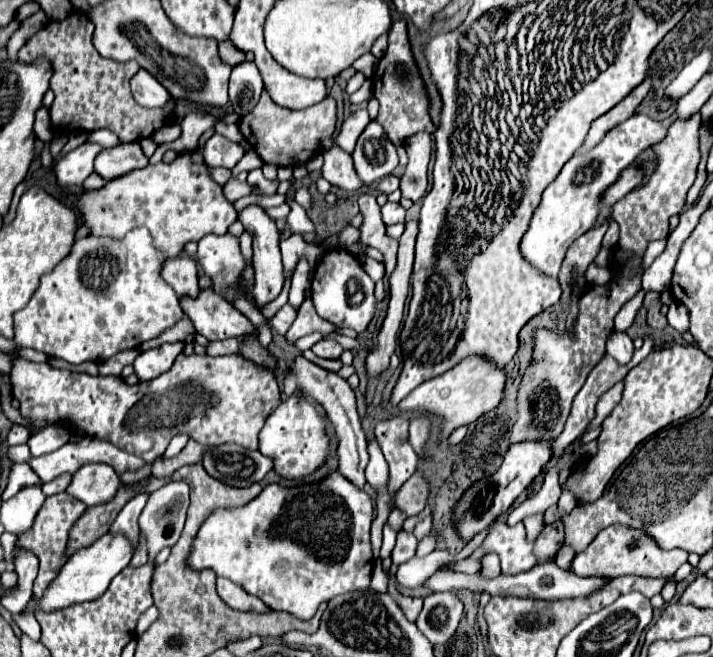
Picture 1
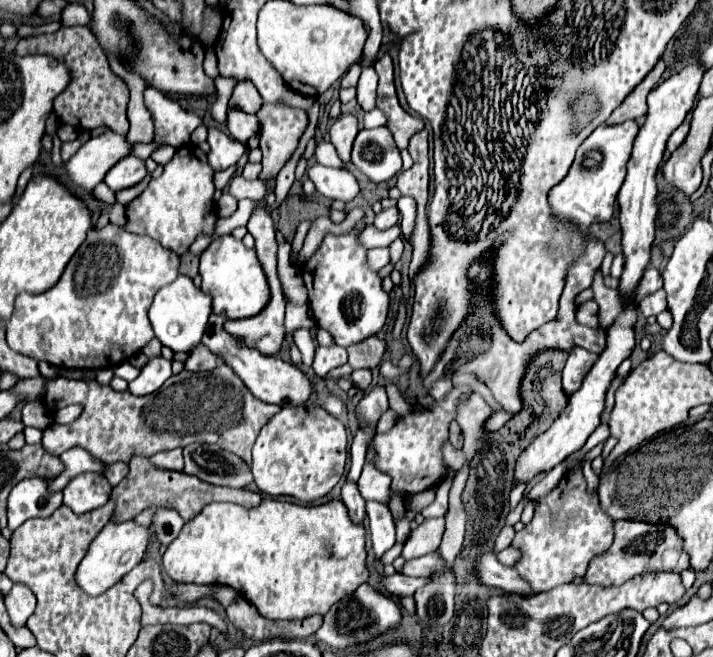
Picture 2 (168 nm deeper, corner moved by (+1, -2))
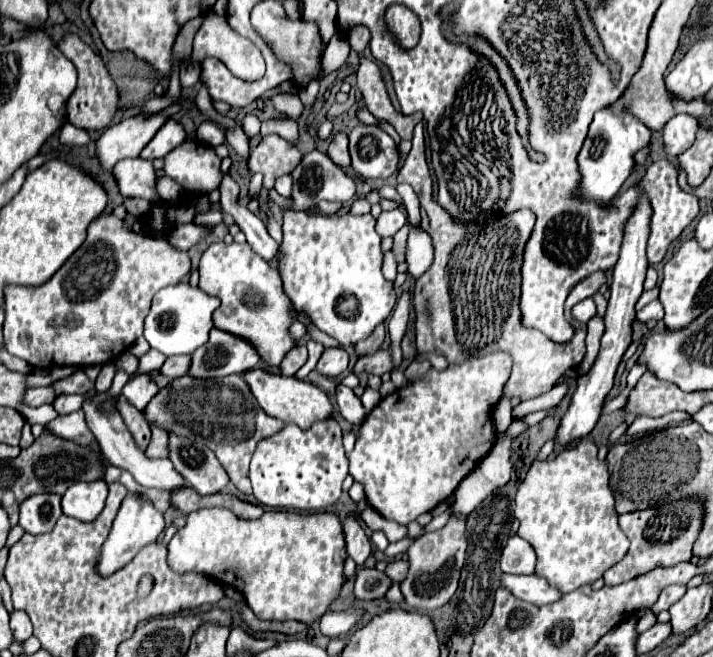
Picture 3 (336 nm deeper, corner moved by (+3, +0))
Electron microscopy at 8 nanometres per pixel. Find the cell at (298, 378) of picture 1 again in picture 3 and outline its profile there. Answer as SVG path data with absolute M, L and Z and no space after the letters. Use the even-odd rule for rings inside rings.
M349 512L343 518L343 530L345 530L349 556L357 562L357 566L363 566L363 562L369 558L373 548L371 548L371 542L367 538L367 534L363 532L363 528L359 524L359 518L353 512Z

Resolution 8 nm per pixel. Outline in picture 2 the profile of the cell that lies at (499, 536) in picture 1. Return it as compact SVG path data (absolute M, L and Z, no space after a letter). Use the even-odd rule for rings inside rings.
M581 464L571 466L559 484L543 498L533 500L533 520L515 534L513 546L523 552L515 570L531 584L533 592L545 592L559 584L583 578L593 558L605 554L613 544L613 518L605 514L597 492L587 492Z

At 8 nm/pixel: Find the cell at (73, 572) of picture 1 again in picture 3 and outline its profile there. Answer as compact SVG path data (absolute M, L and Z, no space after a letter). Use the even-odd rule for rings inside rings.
M127 494L127 498L123 500L123 504L117 512L117 518L113 520L109 536L101 546L101 552L99 552L99 558L95 564L95 572L103 578L115 574L123 566L127 566L147 544L155 542L159 538L159 534L163 532L163 528L165 528L163 514L157 512L151 502L139 502L135 496Z

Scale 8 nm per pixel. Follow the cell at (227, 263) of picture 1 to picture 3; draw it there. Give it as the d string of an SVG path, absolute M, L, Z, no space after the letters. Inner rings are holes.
M211 244L199 262L199 288L221 300L221 306L213 314L215 328L253 342L269 366L279 366L287 350L295 346L295 340L287 332L293 322L289 314L291 300L283 292L279 272L257 256L249 244Z

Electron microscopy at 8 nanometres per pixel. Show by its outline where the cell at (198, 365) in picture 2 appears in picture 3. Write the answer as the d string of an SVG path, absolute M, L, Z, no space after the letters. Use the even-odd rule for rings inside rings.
M171 356L161 366L161 372L173 380L173 378L185 376L187 370L189 370L189 366L191 366L191 356Z

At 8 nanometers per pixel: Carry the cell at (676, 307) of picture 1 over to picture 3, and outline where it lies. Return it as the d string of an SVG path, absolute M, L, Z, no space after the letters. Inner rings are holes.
M659 300L647 304L641 312L637 312L637 320L649 322L649 320L663 320L663 306Z

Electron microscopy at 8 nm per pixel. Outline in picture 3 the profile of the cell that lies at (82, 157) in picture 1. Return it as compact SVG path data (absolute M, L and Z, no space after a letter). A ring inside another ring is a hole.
M165 116L153 118L127 118L119 124L111 124L95 142L95 158L103 170L111 170L123 158L135 158L155 136L165 122Z

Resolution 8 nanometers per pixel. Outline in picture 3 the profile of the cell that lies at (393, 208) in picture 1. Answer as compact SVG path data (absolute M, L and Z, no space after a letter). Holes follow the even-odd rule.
M395 208L391 212L381 212L377 218L377 234L379 236L393 236L397 230L401 230L407 224L407 216L401 208Z

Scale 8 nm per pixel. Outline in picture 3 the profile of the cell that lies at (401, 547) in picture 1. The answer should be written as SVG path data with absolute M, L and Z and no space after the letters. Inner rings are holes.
M493 352L475 356L461 364L451 364L447 370L431 370L425 378L395 390L383 398L377 408L363 422L361 436L349 454L349 474L365 484L367 502L387 520L409 524L419 514L429 512L441 500L451 496L457 484L475 468L475 464L489 452L495 442L491 424L491 410L501 398L503 384L511 372L511 356L507 352Z

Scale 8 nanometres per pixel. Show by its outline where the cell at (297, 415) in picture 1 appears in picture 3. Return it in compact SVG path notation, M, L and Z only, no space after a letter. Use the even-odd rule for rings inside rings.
M325 418L307 430L287 424L271 438L263 438L253 454L249 478L253 484L253 496L259 504L281 510L299 508L317 512L339 500L347 472L349 462L343 450L341 426L335 418Z

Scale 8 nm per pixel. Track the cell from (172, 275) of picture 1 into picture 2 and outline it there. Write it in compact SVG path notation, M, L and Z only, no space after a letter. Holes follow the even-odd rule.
M179 276L173 284L163 286L155 294L155 300L149 308L149 322L161 346L171 348L173 352L191 352L197 344L201 344L201 336L205 334L211 312L211 298L203 294L189 276Z

